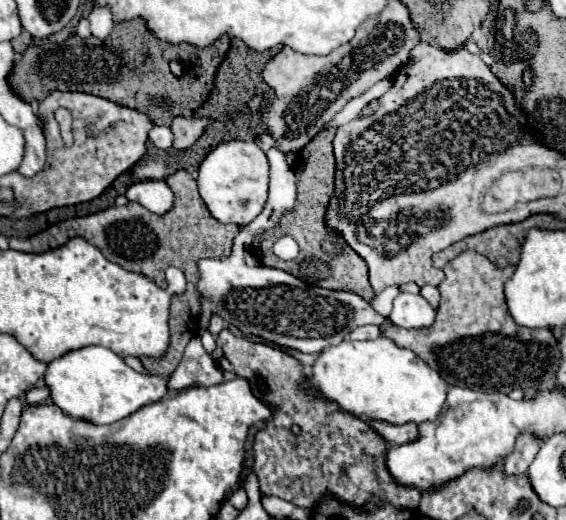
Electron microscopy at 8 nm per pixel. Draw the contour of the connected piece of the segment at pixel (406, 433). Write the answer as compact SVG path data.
M368 420L368 424L388 442L388 444L404 444L404 442L412 442L418 434L418 426L416 424L388 424L384 420Z

